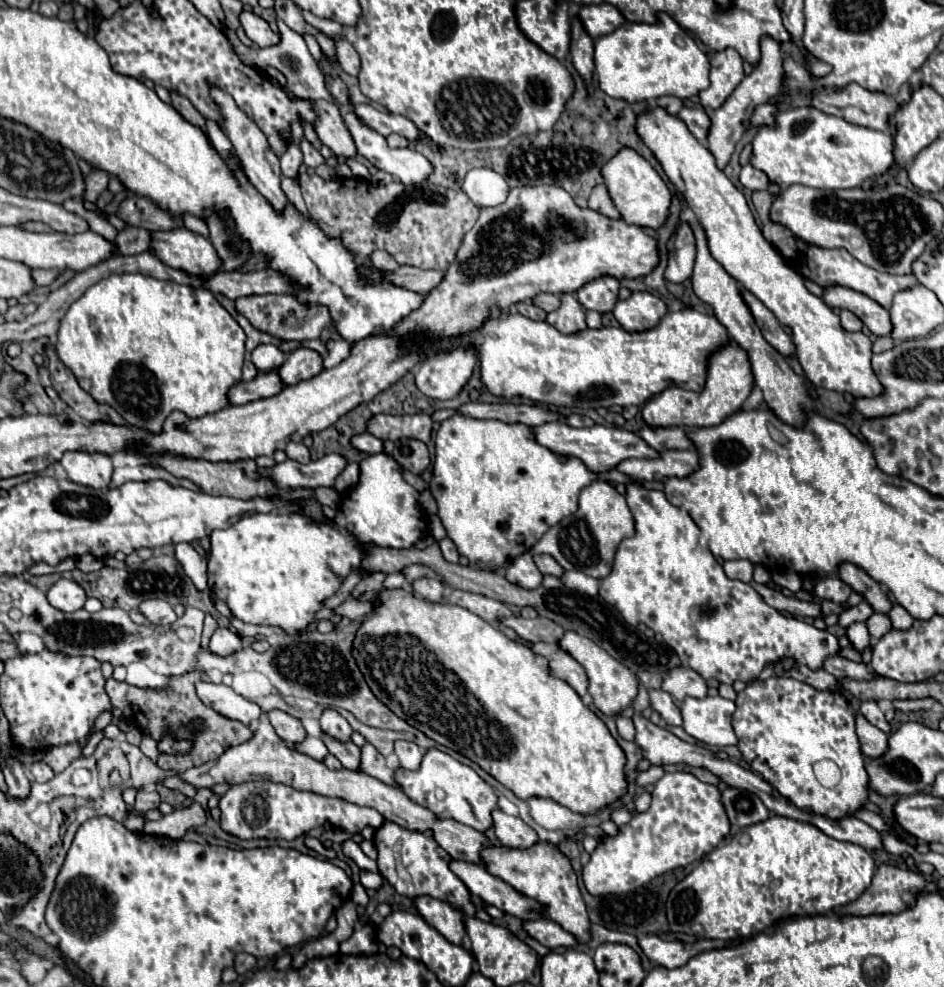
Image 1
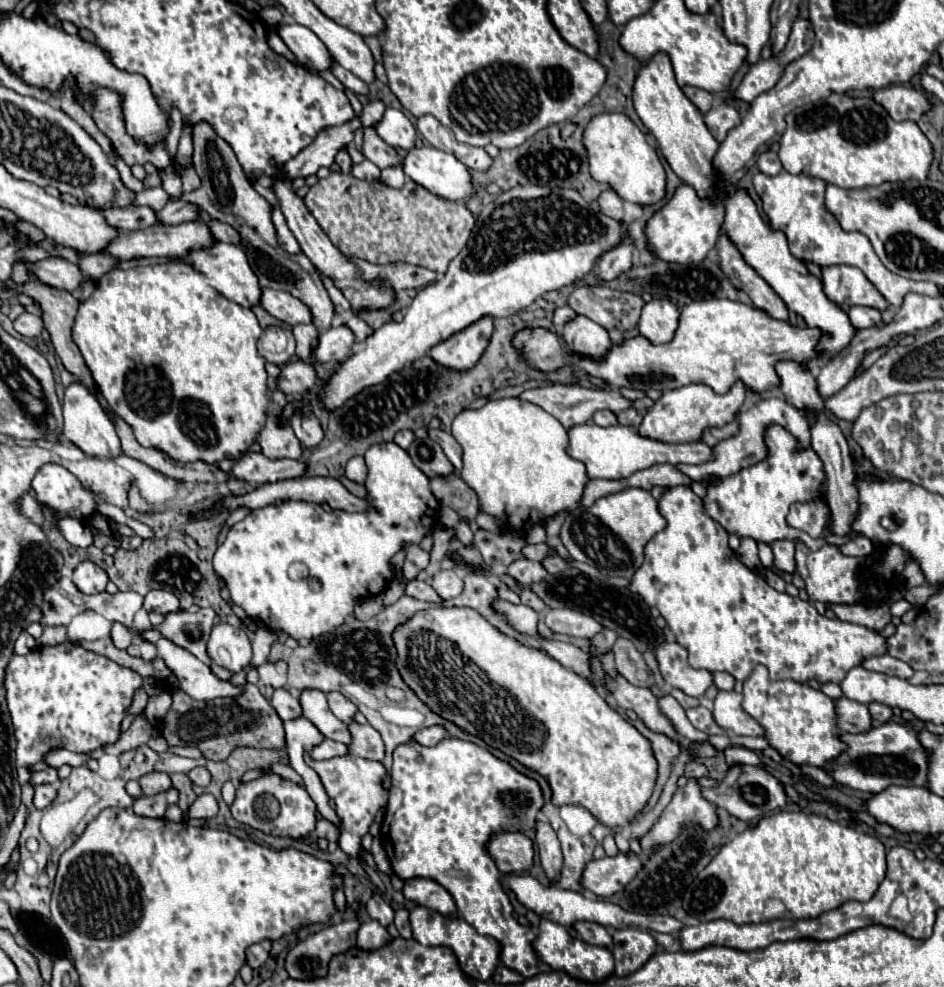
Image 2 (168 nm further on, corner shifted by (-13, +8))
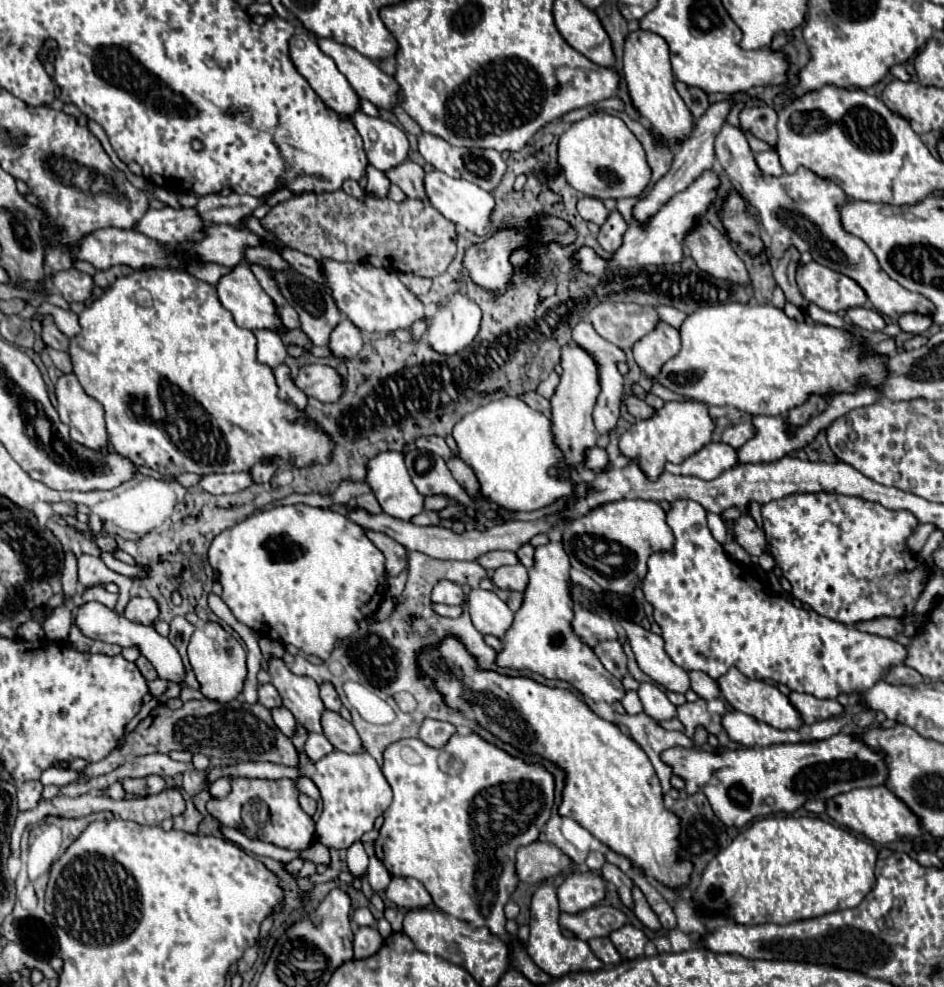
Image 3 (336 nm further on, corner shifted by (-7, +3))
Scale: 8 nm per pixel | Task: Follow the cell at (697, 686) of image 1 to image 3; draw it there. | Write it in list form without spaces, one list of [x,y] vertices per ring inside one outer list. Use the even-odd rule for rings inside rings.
[[[621,621],[621,625],[627,631],[629,643],[643,673],[647,673],[655,683],[659,683],[667,691],[687,693],[691,689],[689,675],[681,667],[677,667],[669,659],[669,655],[665,655],[665,641],[659,635],[645,631],[641,625],[629,621]]]

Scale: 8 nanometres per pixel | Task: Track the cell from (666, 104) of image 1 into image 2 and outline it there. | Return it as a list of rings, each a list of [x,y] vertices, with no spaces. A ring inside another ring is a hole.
[[[685,86],[683,92],[703,114],[713,106],[713,94],[709,94],[705,90],[699,90],[699,88],[693,88],[693,86]]]

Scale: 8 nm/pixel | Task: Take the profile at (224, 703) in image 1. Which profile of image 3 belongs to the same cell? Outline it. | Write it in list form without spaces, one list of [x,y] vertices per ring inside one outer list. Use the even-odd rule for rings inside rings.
[[[85,603],[79,607],[79,613],[75,617],[77,627],[91,639],[99,639],[105,643],[117,643],[121,647],[137,647],[141,651],[141,655],[145,655],[151,665],[155,667],[155,671],[159,673],[161,679],[169,681],[169,683],[183,683],[185,677],[185,665],[181,661],[179,651],[169,643],[167,637],[161,637],[151,625],[141,625],[141,623],[133,623],[125,617],[119,617],[115,611],[107,609],[101,603]]]

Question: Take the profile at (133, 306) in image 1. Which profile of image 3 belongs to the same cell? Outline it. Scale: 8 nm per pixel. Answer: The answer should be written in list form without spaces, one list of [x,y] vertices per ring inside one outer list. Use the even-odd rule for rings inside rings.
[[[171,269],[133,271],[131,275],[119,277],[113,285],[105,287],[103,295],[79,313],[79,325],[81,325],[79,335],[69,339],[69,355],[71,355],[71,361],[73,361],[73,373],[77,375],[85,393],[89,397],[97,399],[103,405],[109,441],[113,443],[113,447],[117,449],[119,455],[125,455],[133,463],[139,463],[139,465],[155,469],[163,475],[175,477],[175,475],[181,475],[185,471],[191,471],[191,473],[197,473],[197,475],[249,471],[257,461],[271,459],[271,457],[289,459],[295,467],[329,461],[327,455],[333,449],[333,441],[329,439],[329,435],[321,433],[315,427],[315,423],[311,423],[311,421],[307,423],[305,415],[301,415],[291,403],[279,401],[277,385],[275,385],[275,377],[273,377],[271,367],[255,361],[255,335],[253,335],[253,331],[239,327],[235,323],[233,315],[229,311],[225,311],[225,307],[221,307],[221,303],[217,299],[217,291],[215,291],[213,285],[195,279],[193,275],[189,275],[185,271],[171,271]]]

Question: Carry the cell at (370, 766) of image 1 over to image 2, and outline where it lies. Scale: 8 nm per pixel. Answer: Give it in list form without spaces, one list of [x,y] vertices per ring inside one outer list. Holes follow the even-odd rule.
[[[351,720],[347,724],[347,730],[351,734],[349,750],[353,750],[355,754],[359,754],[361,758],[367,758],[367,760],[377,760],[377,762],[383,760],[385,746],[383,746],[383,740],[379,738],[379,734],[375,734],[373,726],[357,724],[355,720]]]

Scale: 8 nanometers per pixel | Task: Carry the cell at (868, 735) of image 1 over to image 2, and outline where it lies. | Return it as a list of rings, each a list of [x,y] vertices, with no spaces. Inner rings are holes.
[[[845,696],[835,700],[835,714],[837,714],[837,728],[841,732],[867,732],[871,728],[871,714],[865,704],[853,702]]]

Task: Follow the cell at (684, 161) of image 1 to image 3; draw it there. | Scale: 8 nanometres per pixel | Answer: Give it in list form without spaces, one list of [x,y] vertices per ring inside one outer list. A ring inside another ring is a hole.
[[[641,29],[629,33],[625,41],[623,63],[627,91],[633,101],[633,107],[639,111],[641,117],[649,121],[649,131],[653,133],[655,143],[673,145],[685,141],[689,137],[687,131],[693,131],[695,127],[695,119],[675,89],[675,79],[669,63],[669,47],[665,39]]]

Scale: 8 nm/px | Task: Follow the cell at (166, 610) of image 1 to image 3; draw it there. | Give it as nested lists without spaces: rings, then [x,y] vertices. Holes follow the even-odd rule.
[[[133,597],[125,607],[125,617],[133,623],[141,625],[153,625],[153,621],[159,615],[159,605],[153,597]]]

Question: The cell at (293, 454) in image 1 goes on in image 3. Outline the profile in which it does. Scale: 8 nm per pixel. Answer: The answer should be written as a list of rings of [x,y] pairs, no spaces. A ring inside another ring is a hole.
[[[279,365],[275,369],[275,379],[277,379],[277,387],[279,387],[279,399],[283,401],[289,401],[297,407],[297,411],[305,411],[307,409],[307,397],[301,389],[295,387],[295,383],[291,381],[291,375],[289,375],[289,367],[287,365]]]

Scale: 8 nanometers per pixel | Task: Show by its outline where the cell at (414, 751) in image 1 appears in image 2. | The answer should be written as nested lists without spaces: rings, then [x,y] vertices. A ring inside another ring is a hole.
[[[435,724],[435,726],[427,726],[427,728],[421,728],[413,738],[423,744],[423,746],[435,746],[439,740],[443,740],[447,736],[447,730],[441,726],[441,724]]]

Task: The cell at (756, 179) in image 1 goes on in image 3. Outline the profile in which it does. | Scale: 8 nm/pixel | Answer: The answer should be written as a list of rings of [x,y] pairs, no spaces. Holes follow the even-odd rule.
[[[763,151],[763,153],[755,153],[755,163],[759,165],[759,169],[765,175],[773,175],[779,177],[783,173],[781,163],[779,163],[779,155],[775,151]]]

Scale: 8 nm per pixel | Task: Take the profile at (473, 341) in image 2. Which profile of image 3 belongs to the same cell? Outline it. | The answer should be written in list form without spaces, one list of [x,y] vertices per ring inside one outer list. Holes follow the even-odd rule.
[[[457,293],[439,307],[427,327],[425,341],[441,355],[457,355],[475,341],[481,329],[481,309],[469,297]]]

